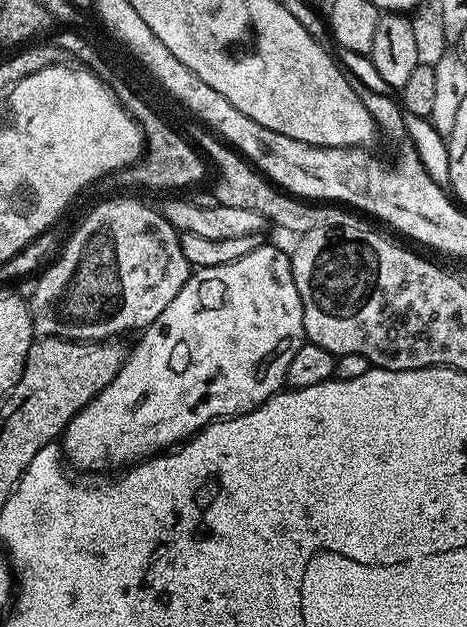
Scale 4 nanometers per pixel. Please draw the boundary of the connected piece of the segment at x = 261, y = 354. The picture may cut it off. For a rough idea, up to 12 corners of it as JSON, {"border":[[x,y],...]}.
{"border":[[291,256],[196,269],[64,429],[116,471],[281,392]]}

